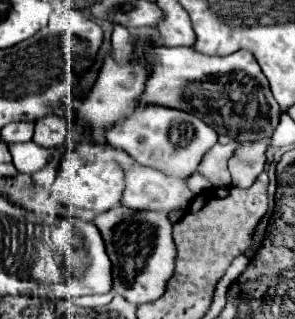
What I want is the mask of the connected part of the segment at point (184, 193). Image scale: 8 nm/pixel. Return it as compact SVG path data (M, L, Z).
M110 148L110 152L114 154L114 158L128 168L126 172L126 192L124 192L124 206L126 208L134 208L134 210L162 210L162 212L170 212L170 208L188 208L190 200L196 196L186 180L172 180L170 176L164 176L162 172L154 170L154 168L142 168L140 164L132 162L132 158L118 150L118 148Z

